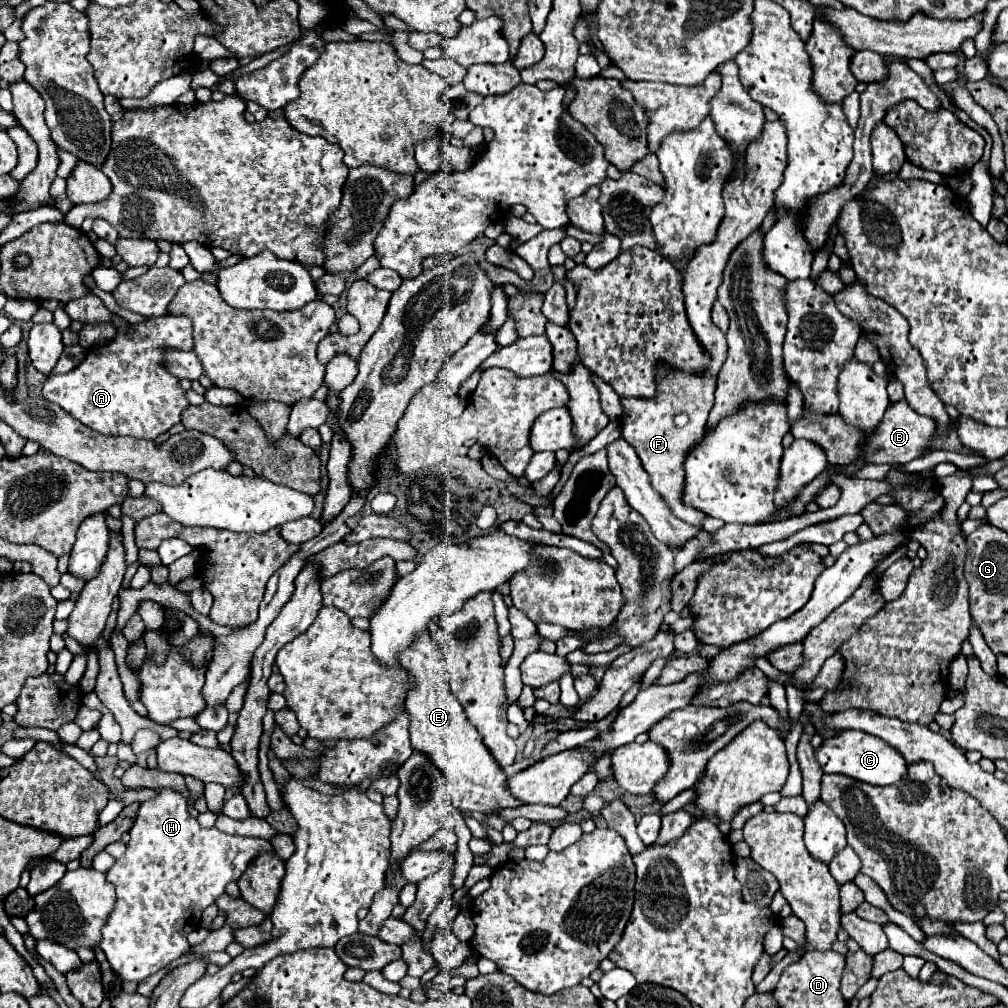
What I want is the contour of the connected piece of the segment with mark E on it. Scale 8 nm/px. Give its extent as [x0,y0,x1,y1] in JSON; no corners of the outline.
[400,631,522,815]

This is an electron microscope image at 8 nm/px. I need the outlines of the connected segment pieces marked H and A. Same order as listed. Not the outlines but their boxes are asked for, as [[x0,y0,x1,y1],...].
[[100,789,272,981],[42,315,192,439]]

